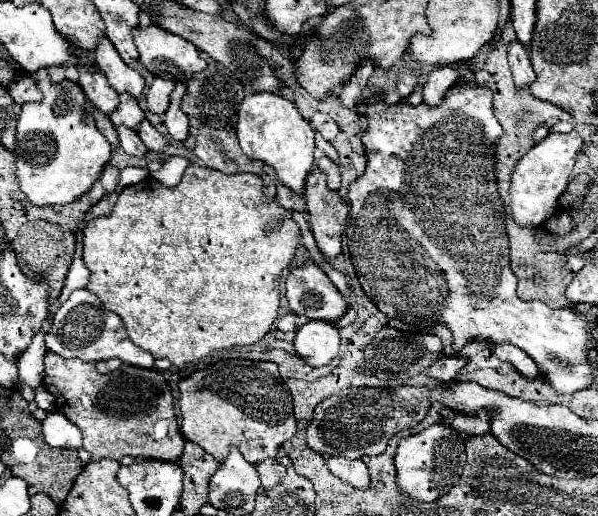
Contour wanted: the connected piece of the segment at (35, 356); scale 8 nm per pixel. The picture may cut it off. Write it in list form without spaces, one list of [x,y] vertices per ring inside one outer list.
[[[40,330],[32,338],[28,350],[16,362],[18,364],[18,380],[22,384],[28,384],[34,390],[44,384],[44,362],[42,362],[44,354],[46,354],[44,336],[46,336],[46,332]]]

